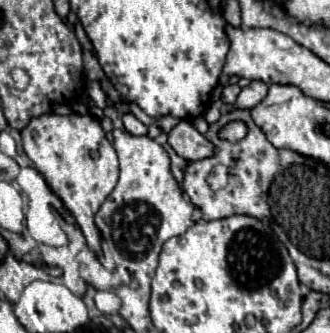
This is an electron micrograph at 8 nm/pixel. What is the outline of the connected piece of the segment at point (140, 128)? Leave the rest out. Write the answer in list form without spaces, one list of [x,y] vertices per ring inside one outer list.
[[[124,113],[122,115],[122,121],[124,121],[124,127],[126,127],[126,131],[128,133],[132,133],[132,135],[146,135],[146,125],[140,121],[140,119],[136,119],[132,113]]]

